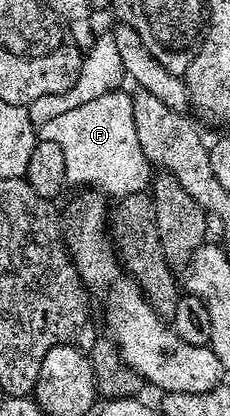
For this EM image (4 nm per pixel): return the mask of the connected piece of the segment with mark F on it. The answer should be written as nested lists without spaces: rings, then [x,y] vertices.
[[[125,92],[99,95],[99,99],[90,99],[80,107],[36,126],[40,140],[59,143],[59,147],[63,147],[67,163],[65,179],[70,186],[94,185],[102,189],[97,191],[110,193],[113,199],[144,193],[150,188],[151,166],[147,155],[143,155],[139,134],[135,131],[134,94]]]

